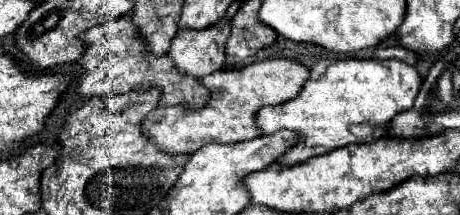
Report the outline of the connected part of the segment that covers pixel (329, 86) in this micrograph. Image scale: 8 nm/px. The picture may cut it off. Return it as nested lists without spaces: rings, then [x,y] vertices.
[[[323,60],[311,68],[311,80],[301,94],[279,106],[265,106],[257,112],[255,122],[261,134],[293,130],[301,134],[297,146],[279,158],[281,164],[301,164],[313,156],[345,148],[349,144],[367,144],[385,136],[393,116],[413,106],[421,88],[421,74],[401,60]]]

